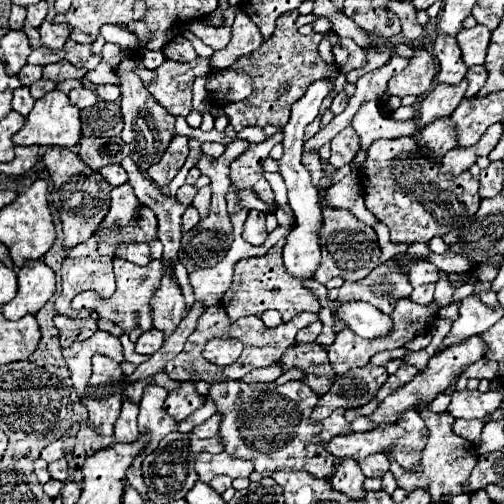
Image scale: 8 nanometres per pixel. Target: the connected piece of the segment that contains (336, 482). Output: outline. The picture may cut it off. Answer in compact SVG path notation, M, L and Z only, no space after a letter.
M342 458L340 464L336 466L336 472L332 476L332 486L340 492L344 492L346 496L352 496L354 500L362 498L364 496L364 488L362 488L362 482L364 482L364 474L358 466L356 460L348 460L348 458Z

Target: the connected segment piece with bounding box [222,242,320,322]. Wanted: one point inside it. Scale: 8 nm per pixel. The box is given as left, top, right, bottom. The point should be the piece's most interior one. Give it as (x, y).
(261, 283)

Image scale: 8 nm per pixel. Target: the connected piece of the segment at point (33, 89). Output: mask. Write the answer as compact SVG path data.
M38 80L36 84L32 84L30 86L30 94L34 96L34 98L42 98L46 92L50 92L50 90L54 90L56 88L56 82L50 82L50 80Z

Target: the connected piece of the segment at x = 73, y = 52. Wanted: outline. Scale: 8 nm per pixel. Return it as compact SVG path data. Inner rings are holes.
M68 40L64 44L64 52L66 52L66 60L70 64L74 64L76 68L94 70L98 66L98 62L102 60L102 54L92 54L90 44L78 44L74 40Z

